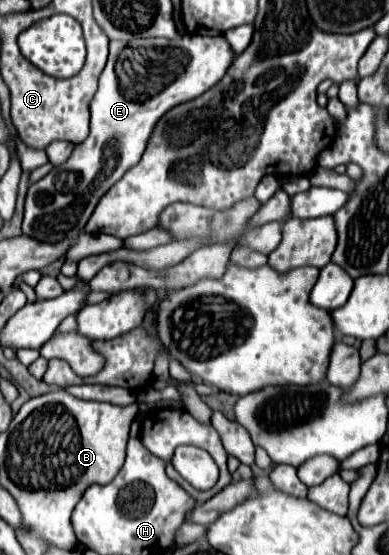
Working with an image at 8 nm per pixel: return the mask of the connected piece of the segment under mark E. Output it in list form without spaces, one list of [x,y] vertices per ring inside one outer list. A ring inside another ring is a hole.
[[[179,36],[175,40],[145,38],[145,40],[131,40],[131,42],[111,40],[107,66],[99,76],[99,88],[89,104],[91,134],[83,144],[75,146],[75,152],[65,164],[55,166],[45,178],[29,186],[27,200],[25,200],[23,234],[37,242],[49,242],[49,244],[61,240],[75,240],[83,232],[101,196],[131,166],[135,166],[141,160],[161,116],[165,116],[171,108],[207,92],[215,82],[219,82],[219,78],[223,78],[223,72],[227,70],[227,64],[231,64],[231,60],[233,60],[233,52],[231,48],[227,48],[227,40],[223,40],[223,36]]]

